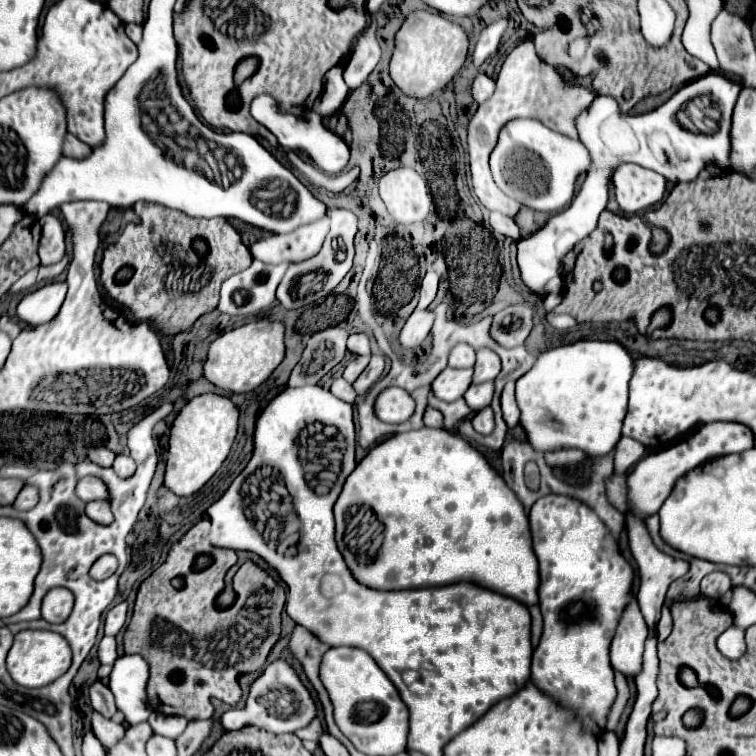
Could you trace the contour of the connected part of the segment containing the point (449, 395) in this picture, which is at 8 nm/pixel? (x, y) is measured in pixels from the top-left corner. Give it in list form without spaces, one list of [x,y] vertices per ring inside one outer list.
[[[446,367],[432,383],[434,395],[442,401],[454,401],[464,397],[466,389],[472,385],[472,369],[450,369]]]

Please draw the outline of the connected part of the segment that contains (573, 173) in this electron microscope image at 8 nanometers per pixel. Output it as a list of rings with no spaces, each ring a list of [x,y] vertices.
[[[514,119],[502,131],[490,155],[490,169],[498,187],[530,209],[556,213],[570,205],[574,183],[590,165],[586,147],[562,133],[556,133],[534,119]]]

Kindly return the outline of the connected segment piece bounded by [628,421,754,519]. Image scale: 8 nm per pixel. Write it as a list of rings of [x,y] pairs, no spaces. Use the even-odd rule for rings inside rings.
[[[718,421],[718,423],[702,425],[700,433],[688,437],[686,441],[676,443],[670,449],[650,453],[638,461],[634,471],[628,475],[628,489],[630,489],[628,491],[628,497],[630,497],[630,509],[628,511],[634,511],[634,515],[638,515],[640,519],[646,519],[648,515],[656,513],[662,507],[662,503],[666,501],[666,497],[674,489],[676,479],[686,475],[686,471],[692,471],[694,467],[698,467],[700,463],[706,463],[708,459],[728,455],[728,453],[742,453],[742,451],[748,451],[752,447],[754,447],[754,435],[742,423]]]

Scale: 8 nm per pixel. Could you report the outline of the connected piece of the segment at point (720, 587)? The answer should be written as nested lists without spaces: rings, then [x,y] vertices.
[[[714,571],[714,573],[706,575],[700,583],[702,595],[708,595],[708,597],[722,597],[726,591],[730,591],[730,587],[732,587],[730,577],[722,571]]]

